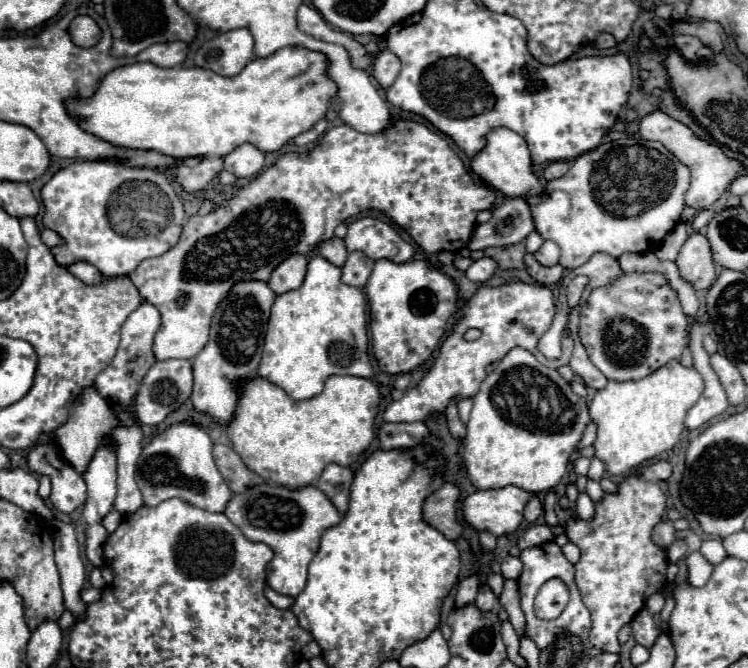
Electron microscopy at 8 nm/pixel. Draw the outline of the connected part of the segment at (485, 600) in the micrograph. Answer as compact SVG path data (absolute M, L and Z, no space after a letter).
M486 583L480 585L480 591L478 591L478 597L476 597L474 603L476 603L478 609L482 609L482 611L494 611L494 609L498 607L496 595L492 593L492 589L490 589Z

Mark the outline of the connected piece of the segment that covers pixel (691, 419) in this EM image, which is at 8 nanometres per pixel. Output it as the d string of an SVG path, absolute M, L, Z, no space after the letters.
M695 323L690 333L692 361L694 361L694 367L698 369L698 373L704 377L706 389L704 389L702 397L698 399L698 403L686 415L686 427L688 429L702 427L712 417L724 413L728 409L728 405L730 405L728 399L726 399L726 393L724 393L724 389L722 389L720 381L718 381L718 375L714 373L714 369L708 363L710 355L702 347L702 335L709 332L710 325Z

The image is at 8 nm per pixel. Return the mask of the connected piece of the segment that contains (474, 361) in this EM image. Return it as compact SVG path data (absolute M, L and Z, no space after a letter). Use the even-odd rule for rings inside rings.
M514 281L510 285L502 287L482 287L464 307L464 317L456 323L454 331L448 335L448 339L440 347L440 355L434 361L432 369L426 373L426 377L420 381L416 389L410 389L404 393L402 399L392 401L384 409L384 421L422 421L430 413L444 411L446 405L454 395L460 397L474 397L480 389L480 383L484 381L484 369L486 365L500 361L510 349L524 347L538 357L546 367L558 369L562 365L568 365L570 357L564 351L560 359L546 359L538 349L536 343L546 333L546 329L552 323L554 317L554 293L538 283L524 283ZM468 329L480 329L482 335L476 341L464 339L464 333Z

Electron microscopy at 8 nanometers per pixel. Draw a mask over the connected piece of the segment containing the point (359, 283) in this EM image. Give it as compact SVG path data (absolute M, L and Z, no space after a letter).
M352 251L348 253L346 263L342 265L342 281L352 287L364 287L372 273L372 267L374 261L370 257L366 257L360 251Z

